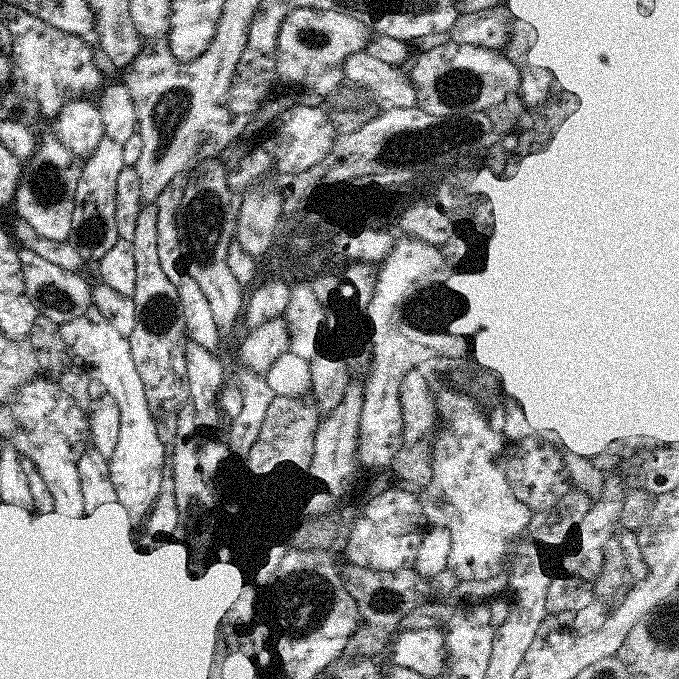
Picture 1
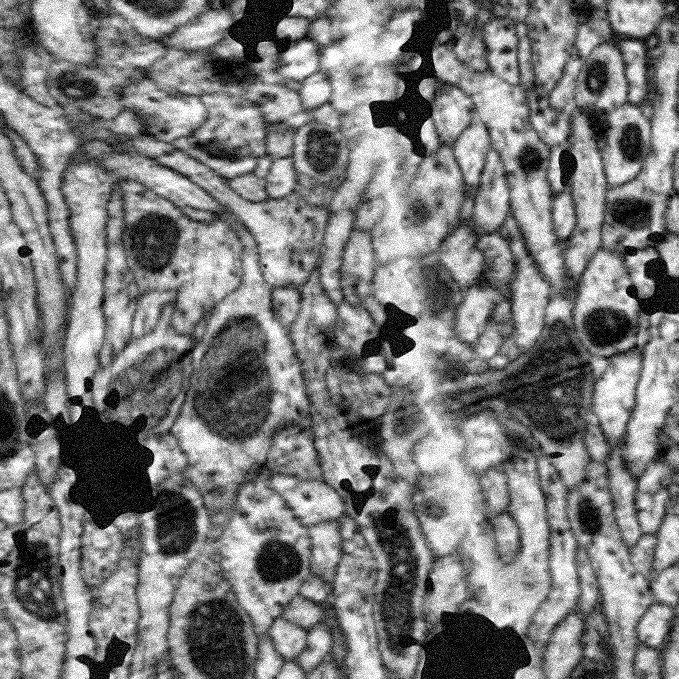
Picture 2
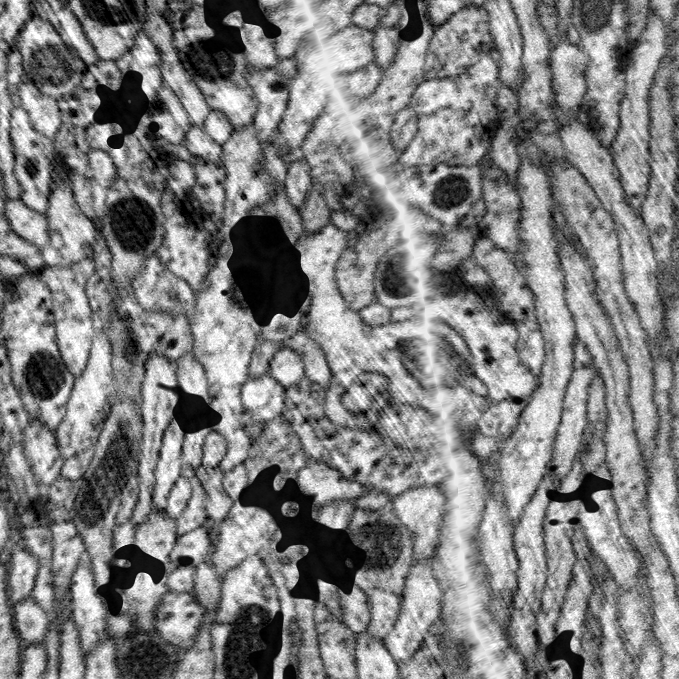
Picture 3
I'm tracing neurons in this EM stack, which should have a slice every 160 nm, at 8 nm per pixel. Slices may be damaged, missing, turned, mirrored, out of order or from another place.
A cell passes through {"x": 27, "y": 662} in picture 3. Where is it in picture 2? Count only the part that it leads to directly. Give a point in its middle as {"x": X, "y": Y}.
{"x": 651, "y": 629}

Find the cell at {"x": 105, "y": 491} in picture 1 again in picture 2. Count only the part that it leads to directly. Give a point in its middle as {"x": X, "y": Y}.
{"x": 613, "y": 399}

